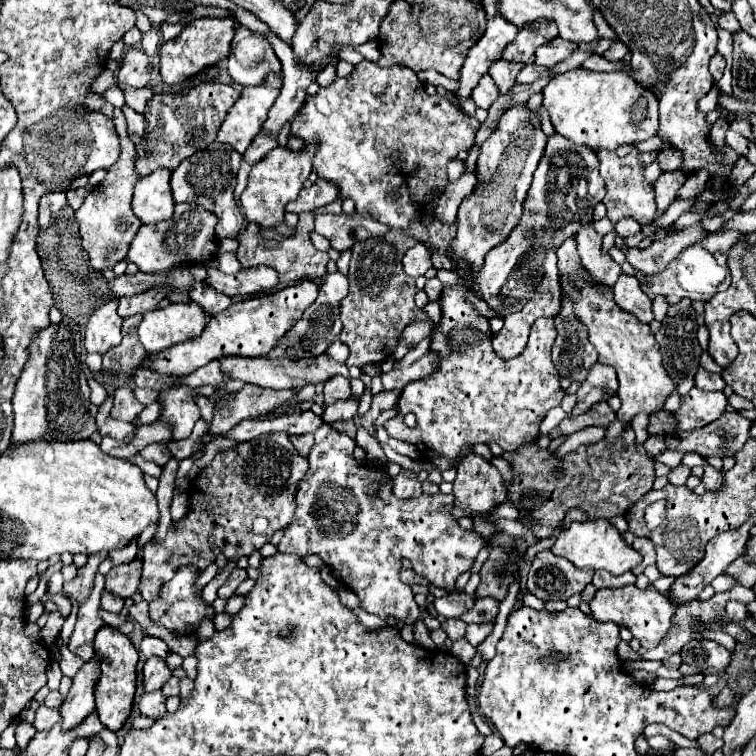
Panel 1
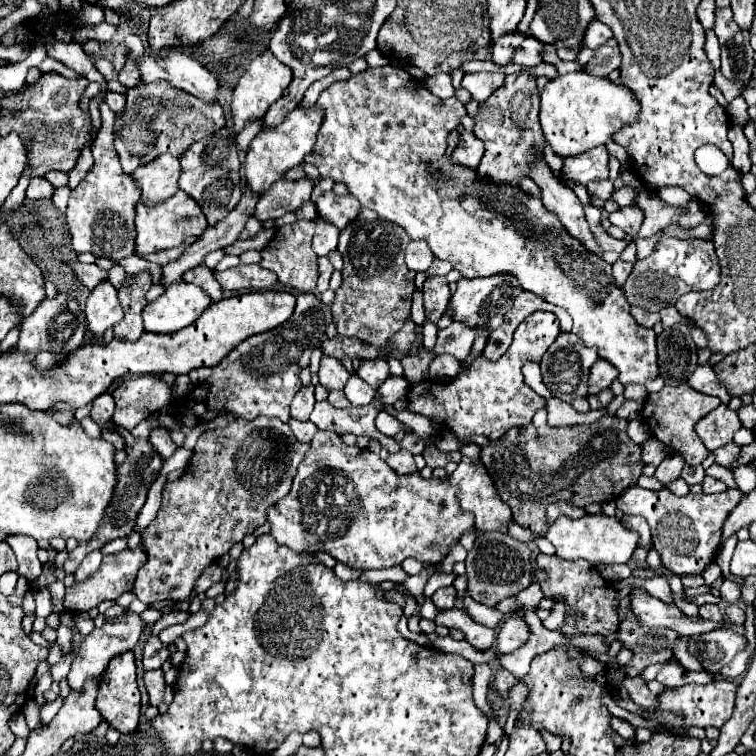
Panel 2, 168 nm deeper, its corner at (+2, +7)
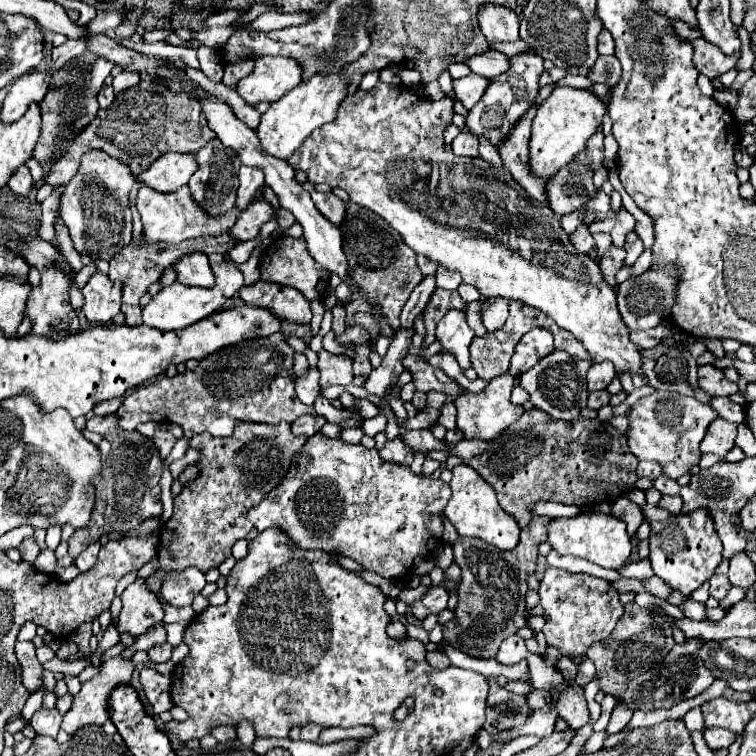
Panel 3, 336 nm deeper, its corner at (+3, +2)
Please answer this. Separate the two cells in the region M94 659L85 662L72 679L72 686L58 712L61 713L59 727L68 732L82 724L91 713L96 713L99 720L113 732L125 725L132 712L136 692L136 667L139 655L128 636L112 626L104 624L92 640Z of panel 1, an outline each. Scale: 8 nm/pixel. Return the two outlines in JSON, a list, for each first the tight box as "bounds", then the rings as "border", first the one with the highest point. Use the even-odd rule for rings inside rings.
[{"bounds":[92,624,139,732],"border":[[[104,624],[92,640],[94,659],[99,663],[99,679],[95,685],[96,714],[99,720],[113,732],[125,725],[132,712],[136,692],[136,667],[139,655],[128,636],[112,626]]]},{"bounds":[58,659,99,733],"border":[[[91,659],[85,662],[85,665],[72,678],[73,685],[66,696],[67,698],[58,708],[62,719],[59,723],[62,733],[79,726],[91,713],[96,713],[94,692],[99,675],[98,660]]]}]

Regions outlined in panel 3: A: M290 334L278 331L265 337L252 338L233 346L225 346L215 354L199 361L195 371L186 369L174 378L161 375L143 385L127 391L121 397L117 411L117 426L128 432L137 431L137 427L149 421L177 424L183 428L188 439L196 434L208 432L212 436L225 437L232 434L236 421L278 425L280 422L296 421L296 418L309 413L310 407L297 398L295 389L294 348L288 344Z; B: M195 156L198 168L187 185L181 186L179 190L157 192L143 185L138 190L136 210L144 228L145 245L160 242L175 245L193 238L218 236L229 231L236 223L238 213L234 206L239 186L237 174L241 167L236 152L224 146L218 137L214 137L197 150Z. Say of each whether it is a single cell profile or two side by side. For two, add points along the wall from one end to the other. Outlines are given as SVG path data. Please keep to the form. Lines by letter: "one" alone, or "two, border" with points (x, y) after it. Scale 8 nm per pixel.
A: one
B: two, border (187, 185), (192, 200), (209, 216), (219, 215), (233, 209)

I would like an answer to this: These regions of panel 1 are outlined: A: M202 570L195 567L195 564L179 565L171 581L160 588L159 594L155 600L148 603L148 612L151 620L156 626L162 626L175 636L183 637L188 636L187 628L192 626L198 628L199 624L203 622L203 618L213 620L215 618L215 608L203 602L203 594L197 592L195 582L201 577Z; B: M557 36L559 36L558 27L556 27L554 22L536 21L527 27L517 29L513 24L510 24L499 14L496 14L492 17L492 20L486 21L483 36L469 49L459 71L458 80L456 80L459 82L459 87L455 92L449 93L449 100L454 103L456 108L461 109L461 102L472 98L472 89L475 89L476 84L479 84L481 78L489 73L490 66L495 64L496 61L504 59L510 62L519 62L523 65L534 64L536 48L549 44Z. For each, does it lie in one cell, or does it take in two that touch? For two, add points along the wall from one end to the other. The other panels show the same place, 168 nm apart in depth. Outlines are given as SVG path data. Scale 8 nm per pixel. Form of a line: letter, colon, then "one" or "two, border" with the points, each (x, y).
A: one
B: two, border (519, 29), (514, 38), (502, 50), (502, 58)

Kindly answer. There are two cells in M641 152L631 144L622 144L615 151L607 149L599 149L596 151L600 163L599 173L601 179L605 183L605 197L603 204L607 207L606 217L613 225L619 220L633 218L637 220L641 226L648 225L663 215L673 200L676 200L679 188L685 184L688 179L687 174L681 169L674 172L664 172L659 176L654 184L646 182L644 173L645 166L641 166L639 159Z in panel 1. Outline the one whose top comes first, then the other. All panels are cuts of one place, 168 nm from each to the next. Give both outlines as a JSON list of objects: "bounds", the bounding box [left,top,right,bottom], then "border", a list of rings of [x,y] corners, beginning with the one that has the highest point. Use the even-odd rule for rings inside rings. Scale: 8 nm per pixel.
[{"bounds":[596,144,658,226],"border":[[[622,144],[615,151],[599,149],[596,151],[600,163],[599,173],[605,183],[605,197],[603,204],[607,207],[606,217],[613,225],[619,220],[633,218],[641,226],[654,222],[658,214],[657,203],[655,200],[655,183],[646,182],[644,173],[645,166],[641,166],[639,159],[641,152],[631,144]]]},{"bounds":[654,169,688,221],"border":[[[681,169],[674,172],[664,172],[659,176],[657,182],[655,182],[655,200],[657,203],[658,214],[655,216],[654,221],[658,221],[658,218],[663,215],[670,206],[673,200],[676,200],[677,192],[679,188],[685,184],[688,179],[687,174]]]}]

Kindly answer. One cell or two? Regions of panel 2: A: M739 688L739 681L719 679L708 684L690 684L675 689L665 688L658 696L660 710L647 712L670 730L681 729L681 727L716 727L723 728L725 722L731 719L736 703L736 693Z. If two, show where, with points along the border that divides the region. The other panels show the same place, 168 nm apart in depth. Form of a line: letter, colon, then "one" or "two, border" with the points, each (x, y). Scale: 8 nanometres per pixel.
A: one

